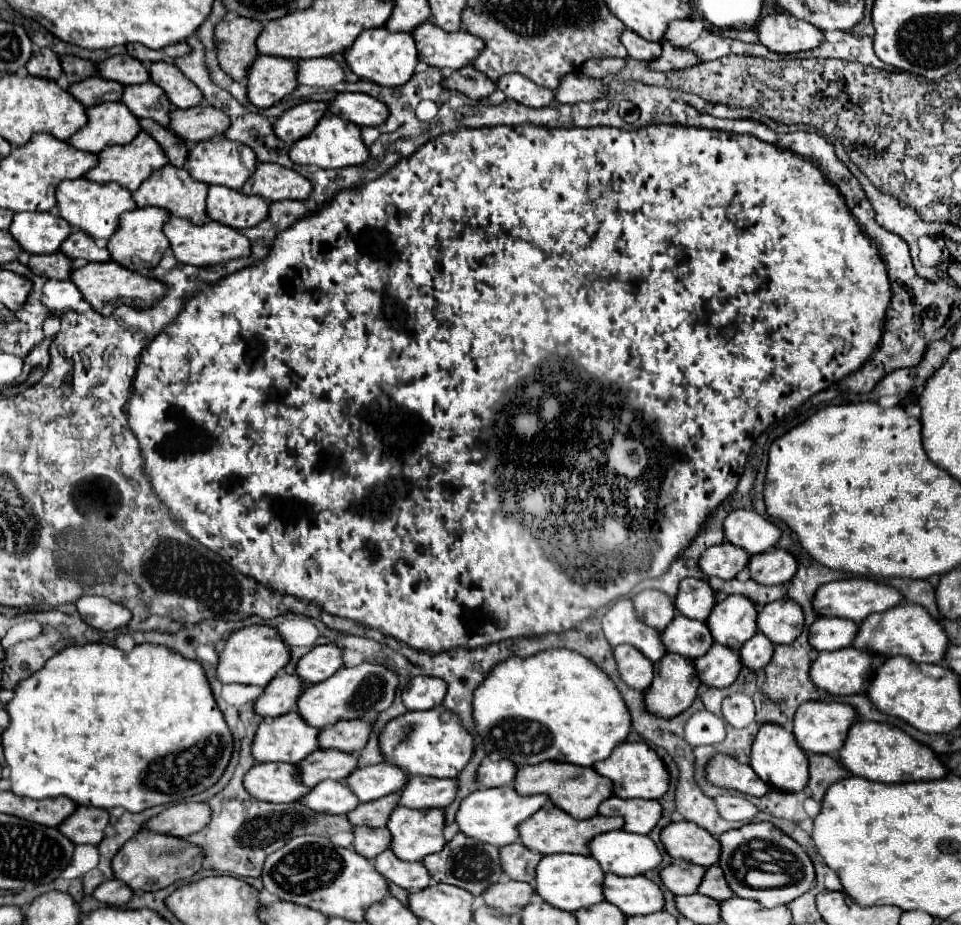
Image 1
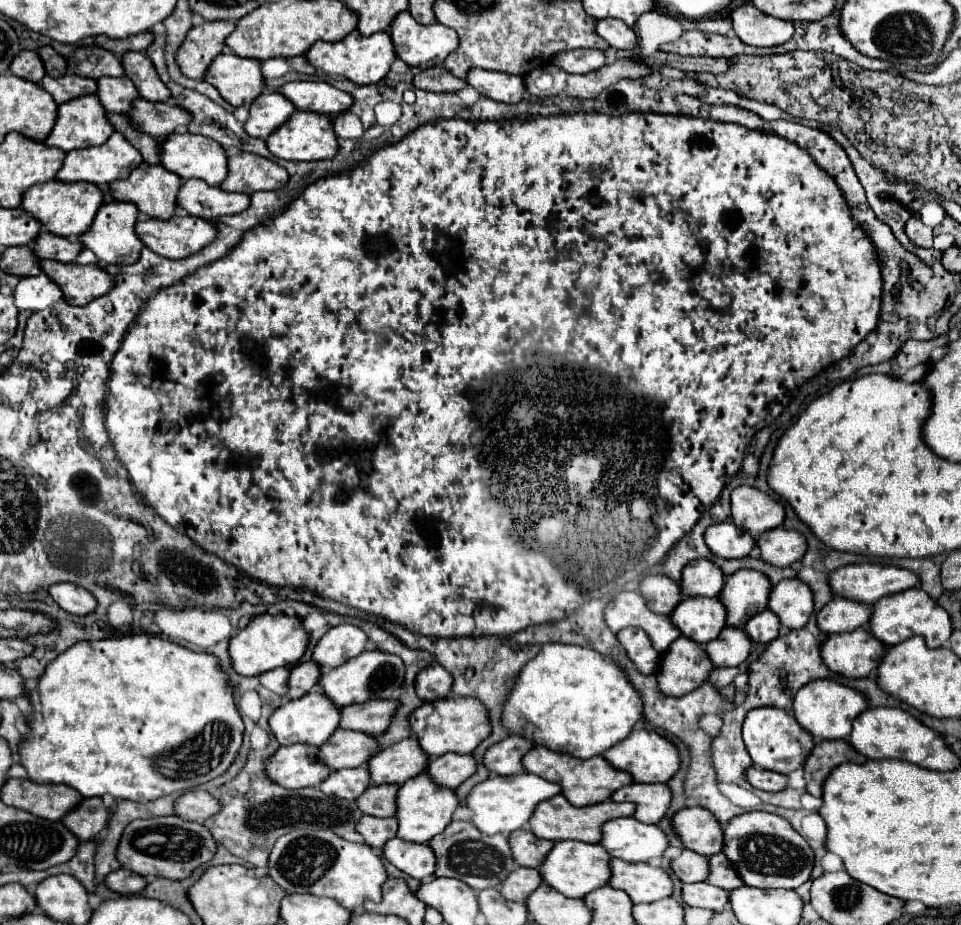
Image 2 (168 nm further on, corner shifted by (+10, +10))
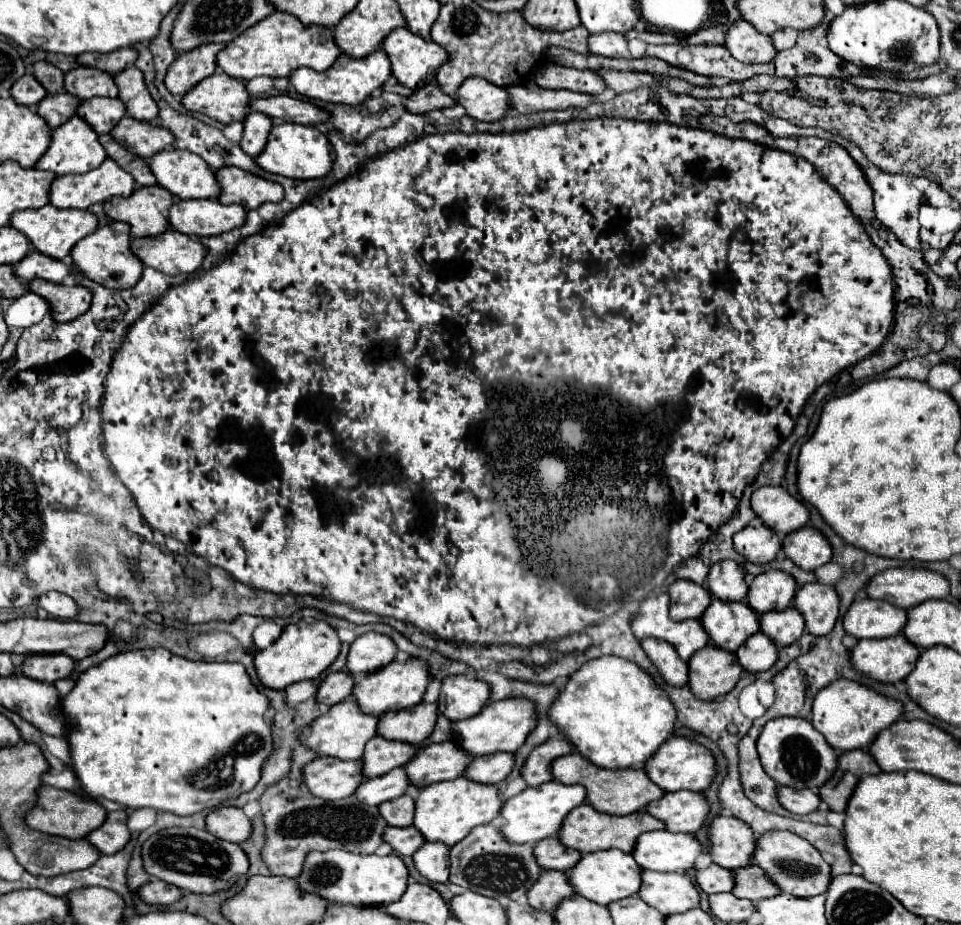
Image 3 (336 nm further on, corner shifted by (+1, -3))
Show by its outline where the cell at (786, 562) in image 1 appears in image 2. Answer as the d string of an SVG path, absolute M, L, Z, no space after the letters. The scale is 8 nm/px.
M774 528L756 538L756 546L760 548L760 558L766 564L786 568L798 562L806 552L806 540L796 530Z

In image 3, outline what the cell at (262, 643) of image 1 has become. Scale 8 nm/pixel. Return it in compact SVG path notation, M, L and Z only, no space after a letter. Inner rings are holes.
M297 621L291 623L283 629L281 637L267 649L257 651L255 655L255 669L263 685L271 689L285 689L293 683L305 681L305 679L317 679L339 655L341 651L341 641L337 637L337 631L325 623L325 621ZM271 681L281 681L281 683L271 683Z

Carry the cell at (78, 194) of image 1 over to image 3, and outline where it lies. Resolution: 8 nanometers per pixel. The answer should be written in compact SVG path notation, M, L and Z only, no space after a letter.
M45 205L41 209L17 211L11 217L11 227L23 233L35 251L61 261L65 255L69 255L69 251L79 239L91 235L97 229L97 217L89 211L57 211L55 207Z

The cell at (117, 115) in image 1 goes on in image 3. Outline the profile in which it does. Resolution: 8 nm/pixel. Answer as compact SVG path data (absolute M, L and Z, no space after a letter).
M73 115L67 123L63 123L61 127L53 129L51 133L51 143L43 155L41 161L37 161L35 169L43 169L43 171L51 171L57 177L61 175L69 175L69 173L87 173L91 169L97 169L103 161L105 161L105 149L99 145L97 141L97 133L77 115Z

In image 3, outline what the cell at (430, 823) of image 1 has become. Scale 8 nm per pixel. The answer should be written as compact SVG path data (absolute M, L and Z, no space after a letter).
M459 777L453 781L441 781L423 787L415 801L415 807L415 827L423 833L423 837L427 841L441 841L453 847L465 839L473 827L491 823L499 815L503 799L499 797L497 785L471 783L471 779Z

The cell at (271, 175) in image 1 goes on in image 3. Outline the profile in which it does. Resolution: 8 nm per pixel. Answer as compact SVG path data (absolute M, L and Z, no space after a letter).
M221 167L215 177L221 187L217 201L221 201L223 205L237 203L249 211L253 207L259 207L261 203L283 199L283 187L279 183L255 177L237 167Z

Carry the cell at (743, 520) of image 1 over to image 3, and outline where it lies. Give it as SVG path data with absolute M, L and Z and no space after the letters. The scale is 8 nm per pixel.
M781 485L757 489L751 505L767 527L783 535L805 527L809 521L809 509Z

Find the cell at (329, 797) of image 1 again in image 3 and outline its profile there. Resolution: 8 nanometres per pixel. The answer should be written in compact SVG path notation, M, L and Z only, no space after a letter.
M397 767L397 769L381 775L381 777L367 779L363 785L359 785L359 789L355 791L355 797L361 803L381 805L385 801L401 797L403 793L407 793L409 787L411 787L411 781L407 779L405 769Z

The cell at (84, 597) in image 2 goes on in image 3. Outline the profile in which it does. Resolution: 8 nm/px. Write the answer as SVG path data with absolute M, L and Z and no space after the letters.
M49 591L49 593L39 595L37 607L57 619L75 619L75 615L79 611L77 603L69 595L63 595L57 591Z

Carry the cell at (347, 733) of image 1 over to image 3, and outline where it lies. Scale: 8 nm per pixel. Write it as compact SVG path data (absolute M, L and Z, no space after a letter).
M419 703L409 709L385 713L379 719L379 735L391 741L419 745L423 743L437 723L439 703Z

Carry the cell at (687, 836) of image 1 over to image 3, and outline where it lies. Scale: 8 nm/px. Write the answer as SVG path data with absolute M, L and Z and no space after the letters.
M719 815L717 819L713 819L713 823L709 827L709 839L711 839L711 859L719 861L717 865L727 867L727 869L739 869L739 867L751 865L749 859L753 857L755 833L745 821L741 821L741 819L737 821L735 817Z

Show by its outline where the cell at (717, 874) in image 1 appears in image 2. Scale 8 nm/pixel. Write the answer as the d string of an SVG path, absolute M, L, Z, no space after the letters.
M724 854L710 856L708 864L710 864L710 874L706 878L708 884L724 888L724 890L734 890L744 884Z

